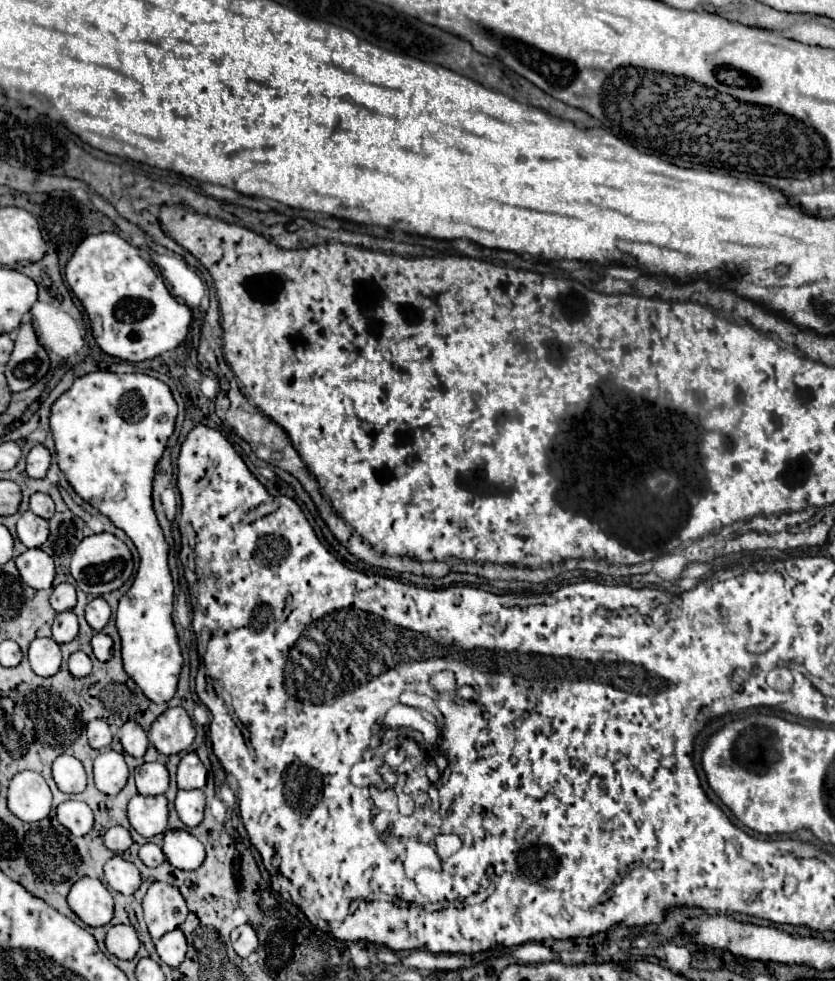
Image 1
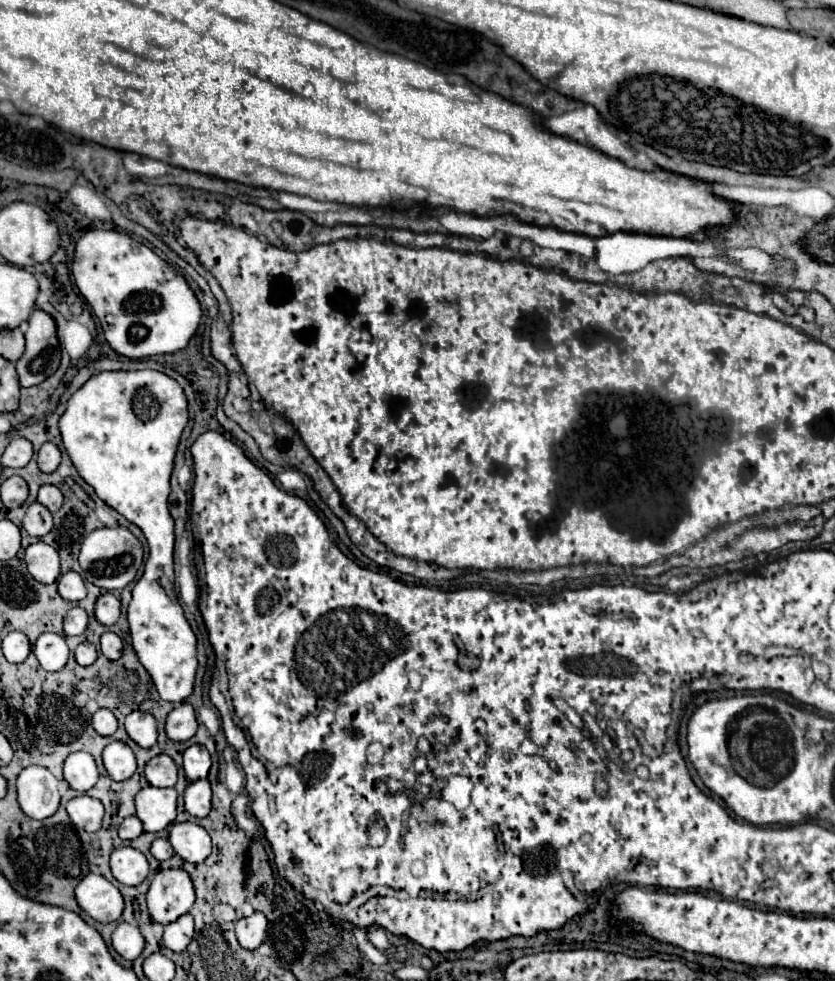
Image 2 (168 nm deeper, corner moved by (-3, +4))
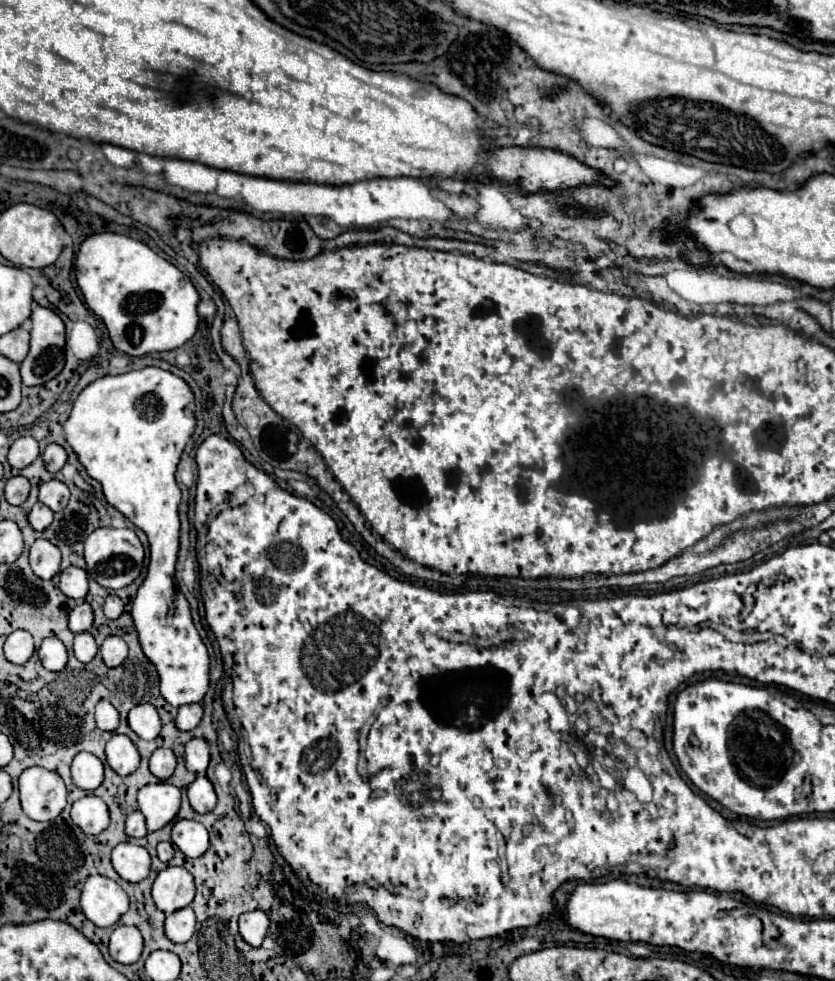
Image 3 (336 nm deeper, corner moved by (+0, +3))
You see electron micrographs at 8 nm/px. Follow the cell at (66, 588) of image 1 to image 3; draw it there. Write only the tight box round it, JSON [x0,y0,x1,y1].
[60,566,88,598]

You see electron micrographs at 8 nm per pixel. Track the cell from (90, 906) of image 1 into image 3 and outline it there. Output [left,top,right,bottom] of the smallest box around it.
[80,876,128,926]

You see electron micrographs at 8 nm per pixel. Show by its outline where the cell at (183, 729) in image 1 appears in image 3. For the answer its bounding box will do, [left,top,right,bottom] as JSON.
[176,704,202,730]

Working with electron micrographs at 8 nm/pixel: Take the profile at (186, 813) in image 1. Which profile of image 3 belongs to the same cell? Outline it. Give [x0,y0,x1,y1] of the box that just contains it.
[188,774,216,814]

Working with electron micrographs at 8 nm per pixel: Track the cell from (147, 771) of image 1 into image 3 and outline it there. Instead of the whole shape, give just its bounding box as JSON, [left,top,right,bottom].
[150,748,176,780]

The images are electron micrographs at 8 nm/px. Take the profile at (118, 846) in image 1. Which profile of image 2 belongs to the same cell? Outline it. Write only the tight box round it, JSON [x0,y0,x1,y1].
[119,817,143,841]

